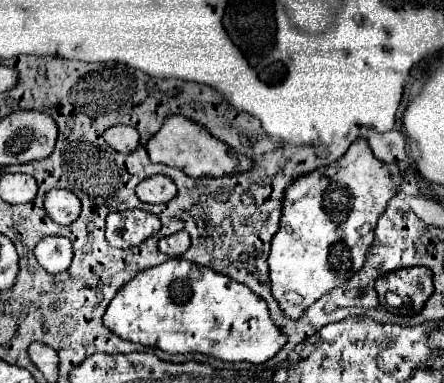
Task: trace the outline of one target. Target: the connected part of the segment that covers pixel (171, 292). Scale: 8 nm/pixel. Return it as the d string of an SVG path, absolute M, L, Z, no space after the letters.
M168 259L162 265L140 271L138 277L128 281L116 293L102 319L112 333L126 341L158 347L166 353L202 353L230 363L234 361L264 363L272 359L286 345L288 339L284 337L284 333L280 333L280 327L274 325L266 301L252 293L244 283L224 277L208 267L188 263L184 259Z

